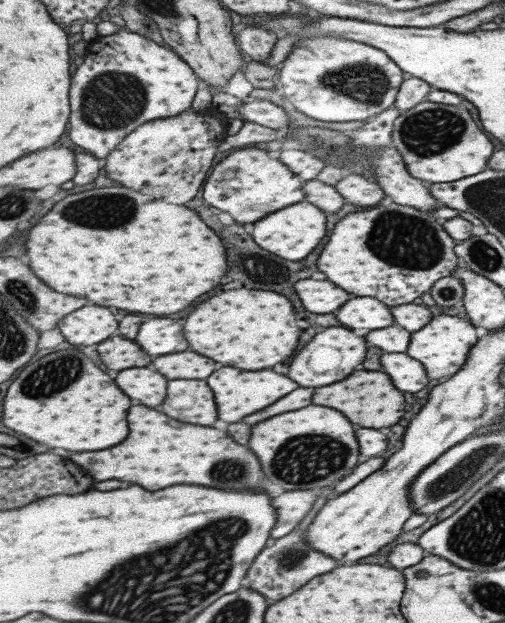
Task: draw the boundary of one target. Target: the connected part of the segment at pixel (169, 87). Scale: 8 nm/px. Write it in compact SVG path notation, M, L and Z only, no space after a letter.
M125 26L115 35L97 37L83 47L83 52L84 61L72 79L69 137L77 147L99 158L108 158L111 150L144 123L189 110L203 86L191 65L174 49L132 33Z

